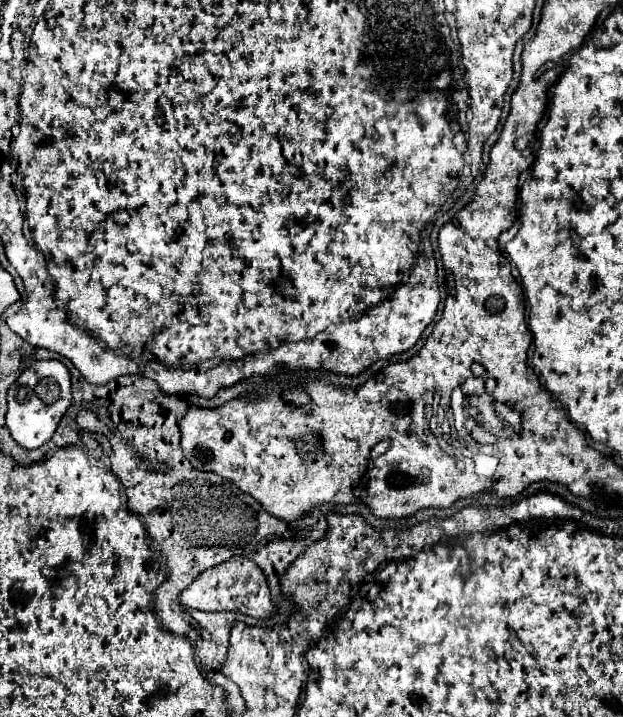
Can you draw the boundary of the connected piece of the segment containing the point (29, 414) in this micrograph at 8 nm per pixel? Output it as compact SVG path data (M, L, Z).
M38 360L30 368L26 368L20 378L8 388L8 412L6 412L6 426L12 438L22 448L38 448L48 442L72 404L72 388L70 388L70 372L58 360Z

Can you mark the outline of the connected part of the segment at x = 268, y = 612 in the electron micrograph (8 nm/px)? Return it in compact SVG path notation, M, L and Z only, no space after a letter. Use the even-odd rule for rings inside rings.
M232 558L228 562L222 562L214 568L204 570L182 594L180 600L184 606L194 608L194 610L204 610L204 612L242 612L252 618L262 618L268 620L278 614L276 604L272 602L270 588L266 582L266 576L262 574L260 568L256 568L254 562L246 558Z

